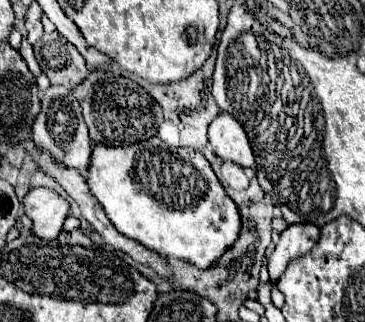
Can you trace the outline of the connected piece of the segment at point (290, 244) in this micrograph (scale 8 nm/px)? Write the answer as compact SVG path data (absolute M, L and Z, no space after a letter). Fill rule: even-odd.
M311 223L287 225L287 229L281 231L281 239L279 239L275 251L267 259L271 281L275 281L283 273L289 259L305 255L317 243L317 239L319 239L319 227L315 227Z

